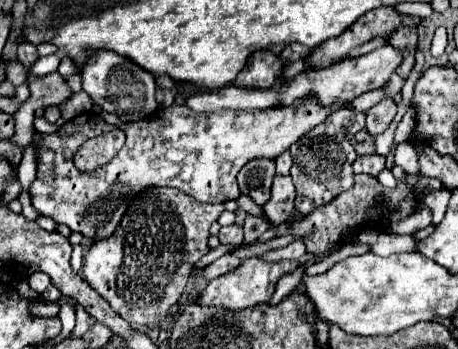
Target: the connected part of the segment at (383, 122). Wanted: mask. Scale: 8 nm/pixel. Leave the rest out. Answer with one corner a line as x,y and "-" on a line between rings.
385,97
383,101
379,101
375,107
371,107
367,111
367,131
371,135
383,133
389,127
389,123
393,121
395,113
397,113
397,105
395,105
393,97

